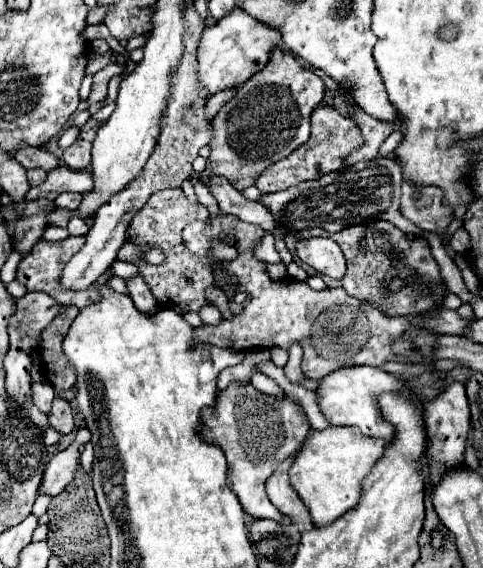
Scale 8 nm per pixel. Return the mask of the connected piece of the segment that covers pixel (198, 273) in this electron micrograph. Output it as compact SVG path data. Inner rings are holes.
M164 189L164 191L156 191L150 201L146 203L146 207L132 219L130 227L128 227L128 239L124 241L124 245L118 249L118 261L126 261L138 267L138 271L144 275L152 295L156 297L160 307L172 307L176 311L182 311L180 315L186 313L198 313L202 307L212 305L206 299L206 289L216 285L214 281L214 265L216 263L228 263L236 259L236 247L224 243L224 241L216 241L212 255L196 255L192 251L186 249L184 241L182 241L182 231L188 223L192 221L206 221L210 217L208 209L200 203L192 203L182 189ZM148 247L158 247L162 249L166 261L162 265L150 265L144 259L144 251Z

